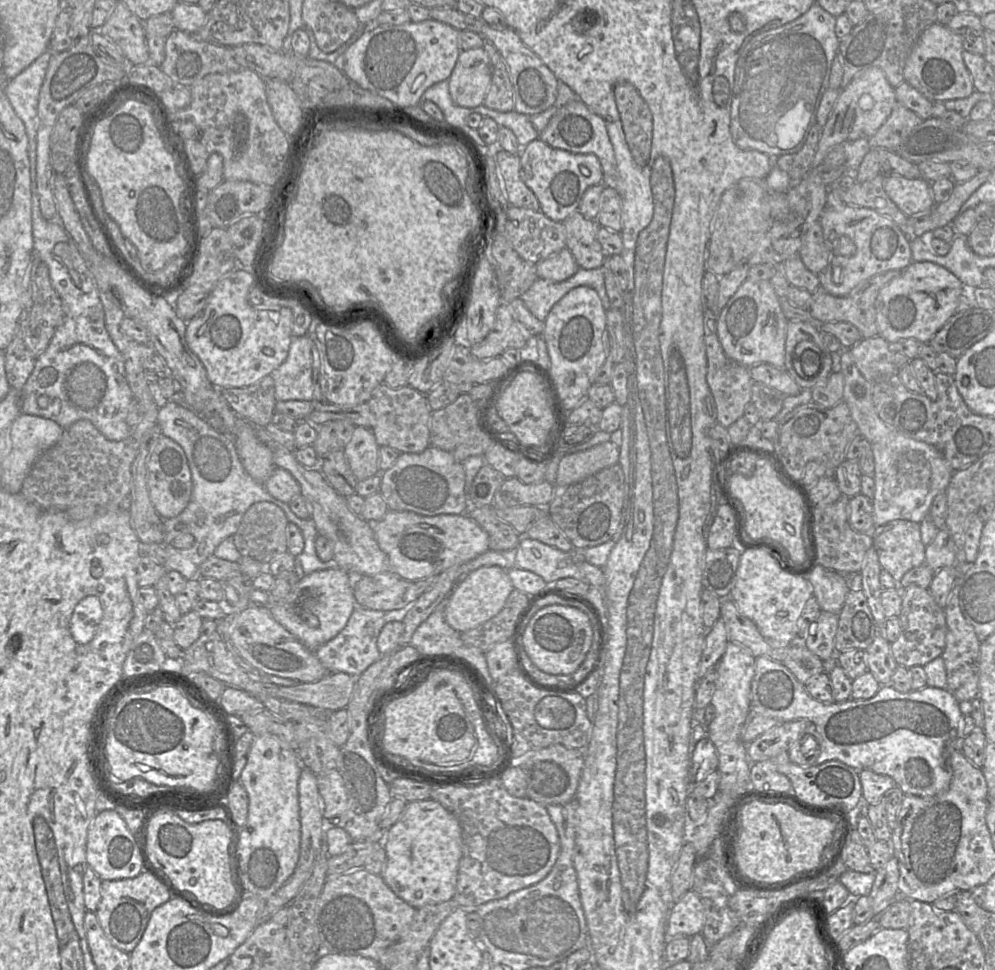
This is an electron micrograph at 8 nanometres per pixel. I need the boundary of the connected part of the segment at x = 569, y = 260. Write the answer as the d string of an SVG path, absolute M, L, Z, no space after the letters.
M563 248L536 263L537 277L550 282L562 282L567 280L579 269L580 267L567 248Z

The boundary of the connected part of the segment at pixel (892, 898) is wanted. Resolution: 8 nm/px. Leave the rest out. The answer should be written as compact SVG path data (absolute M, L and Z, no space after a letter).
M895 857L882 868L874 871L875 880L870 892L856 899L853 923L862 924L874 920L879 913L897 900L915 900L902 896L898 890L899 866Z

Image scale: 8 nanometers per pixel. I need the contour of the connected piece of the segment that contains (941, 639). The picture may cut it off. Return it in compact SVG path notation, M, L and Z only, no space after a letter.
M947 567L937 571L929 587L909 586L901 588L902 608L898 619L900 634L891 643L891 652L897 664L902 667L924 666L941 656L946 644L946 617L944 607L960 568Z

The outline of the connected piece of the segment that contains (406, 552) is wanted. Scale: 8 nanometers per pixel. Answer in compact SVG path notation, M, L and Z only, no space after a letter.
M388 511L372 523L375 540L387 556L389 570L407 581L419 581L458 567L489 549L486 531L466 514L423 516L412 511Z

